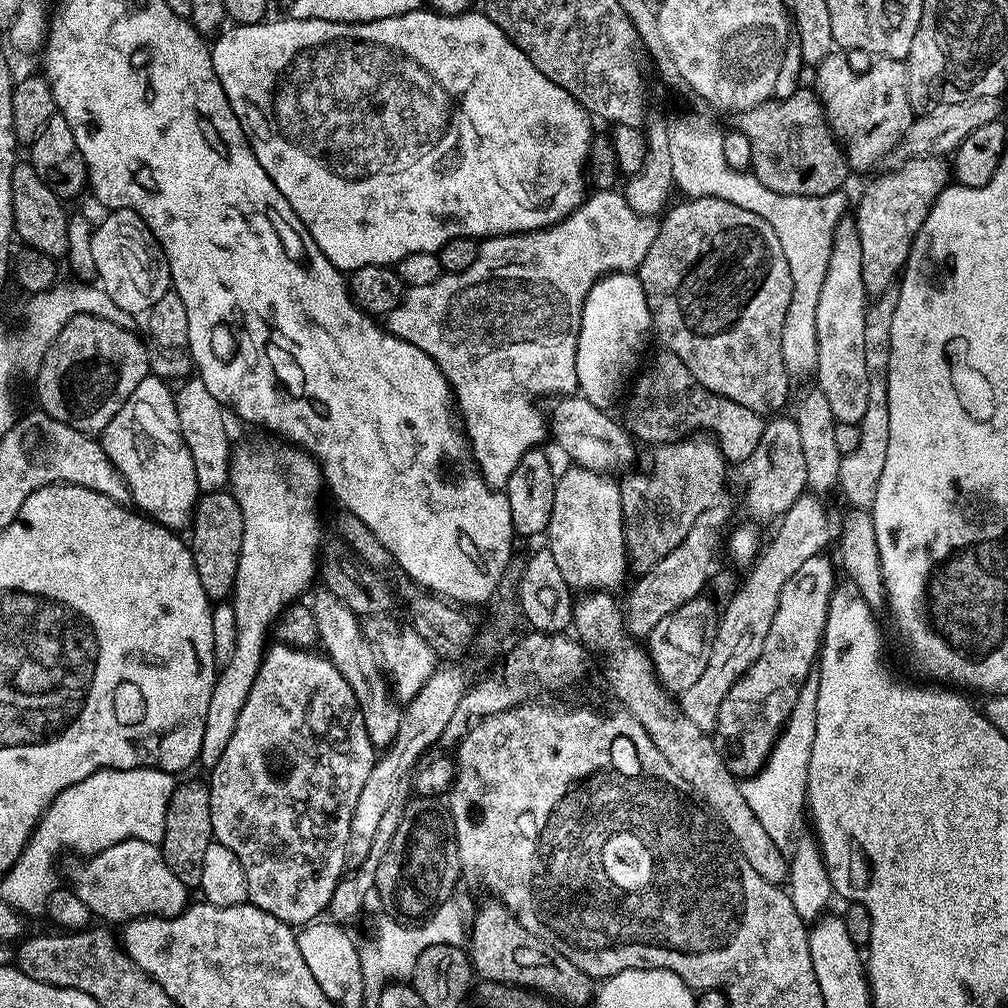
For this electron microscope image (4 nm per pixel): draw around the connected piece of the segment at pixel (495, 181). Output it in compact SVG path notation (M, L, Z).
M285 18L273 24L236 24L230 28L229 32L221 31L215 37L216 45L211 45L214 74L218 74L222 90L226 90L226 98L246 134L248 145L254 150L254 158L258 158L262 170L270 174L270 182L278 186L282 198L290 202L294 214L298 214L322 254L326 254L328 261L336 268L351 270L371 264L396 266L410 254L439 253L443 244L459 236L487 238L537 232L565 220L586 199L586 165L594 135L589 112L569 92L562 90L562 86L550 82L550 78L546 78L546 74L542 74L542 70L538 70L538 66L534 66L534 62L530 62L530 58L518 50L518 46L508 48L500 32L492 32L492 44L476 44L476 48L492 48L492 52L488 52L488 56L492 56L492 96L484 92L484 96L480 96L480 104L476 104L476 108L468 108L472 124L484 124L484 128L464 128L464 132L476 132L476 136L448 136L443 130L432 133L432 92L445 102L451 102L456 96L464 100L464 88L456 88L456 92L452 92L452 88L437 84L430 73L418 66L418 62L406 58L402 53L348 36L348 24L337 20Z

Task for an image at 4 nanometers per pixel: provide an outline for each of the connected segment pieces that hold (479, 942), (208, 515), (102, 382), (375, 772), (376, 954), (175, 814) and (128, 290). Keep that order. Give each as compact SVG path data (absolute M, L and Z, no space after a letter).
M486 898L478 908L468 932L468 953L473 971L483 980L522 985L540 992L548 999L572 1006L587 1005L594 992L591 977L574 966L568 958L521 926L500 900Z
M227 490L203 493L197 499L196 507L192 510L191 528L192 540L190 539L190 547L192 557L194 558L194 566L198 570L198 578L202 582L202 590L206 590L209 601L227 601L232 595L232 587L238 574L238 558L242 554L242 530L244 529L244 523L242 522L242 510L238 506L238 502Z
M81 314L70 318L70 322L66 322L66 326L62 326L58 338L54 338L54 342L48 345L43 356L39 357L38 360L40 369L36 372L36 400L40 403L37 404L39 411L50 414L50 418L58 418L58 422L66 422L66 426L70 426L82 434L93 438L99 437L103 433L105 426L110 422L110 418L114 418L114 414L118 414L118 410L122 410L122 406L128 401L130 394L134 394L134 389L138 386L138 382L142 382L150 375L150 368L148 368L148 348L135 336L136 334L135 331L123 328L114 322L103 320L97 316Z
M437 667L433 676L422 686L422 690L418 690L412 700L403 705L394 742L383 749L382 755L373 763L362 791L358 793L354 818L350 818L350 838L346 838L345 869L362 866L366 854L370 854L370 846L374 843L374 833L378 831L382 813L388 809L389 802L394 798L394 790L398 790L398 782L409 779L410 773L421 763L431 744L441 743L442 730L450 726L450 717L454 715L454 710L458 710L458 702L462 702L466 691L464 676L456 668L459 667Z
M449 902L438 906L431 916L413 924L396 918L383 918L384 920L378 921L372 940L366 941L360 948L365 993L379 993L389 982L411 981L422 950L430 946L463 945L466 940L466 920L464 922L454 905L455 903Z
M203 779L188 780L185 784L177 783L172 789L172 797L166 806L162 855L166 866L174 870L178 882L182 882L189 890L199 889L202 882L202 861L206 850L213 842L207 783Z
M125 208L109 211L92 229L90 251L97 267L99 287L122 310L133 314L147 313L170 290L172 275L168 259L136 212Z

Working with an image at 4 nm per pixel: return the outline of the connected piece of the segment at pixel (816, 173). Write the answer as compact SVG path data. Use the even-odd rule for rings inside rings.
M811 87L796 88L789 96L784 96L781 100L779 98L773 98L745 112L735 113L734 120L736 120L737 130L744 135L744 140L748 143L748 160L752 163L750 165L750 171L752 175L758 178L758 182L762 182L762 186L766 186L778 194L786 194L787 196L825 196L831 192L841 191L845 187L843 184L847 182L848 176L850 177L848 159L844 157L844 151L840 148L840 144L836 140L836 135L832 132L832 127L828 124L828 119L824 113L824 107L820 104L819 96L816 95Z

